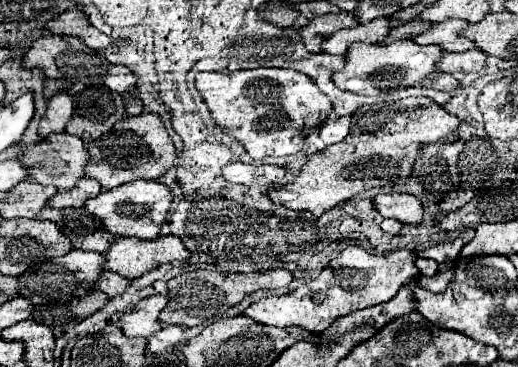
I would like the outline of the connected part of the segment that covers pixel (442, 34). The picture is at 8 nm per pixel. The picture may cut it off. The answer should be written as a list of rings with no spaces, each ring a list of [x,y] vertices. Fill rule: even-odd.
[[[447,20],[447,22],[439,22],[433,24],[427,32],[419,34],[413,38],[413,42],[417,44],[435,44],[439,48],[443,48],[445,52],[465,52],[473,48],[473,42],[459,36],[461,28],[465,28],[467,22],[465,20]]]

